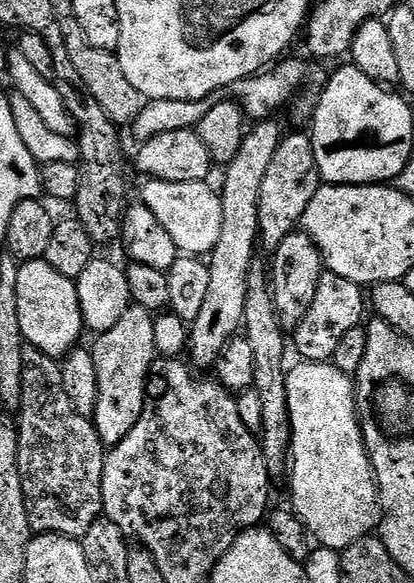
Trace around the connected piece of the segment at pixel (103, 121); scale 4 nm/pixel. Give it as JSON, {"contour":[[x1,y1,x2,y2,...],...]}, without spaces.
{"contour":[[73,79,57,81,60,99,74,120,78,152,82,155,82,164,77,165,78,185,72,201,76,218,83,230,95,242,106,240,117,233,124,209,127,207,126,180,122,177,122,148,118,145,119,125,112,123,104,110]]}

